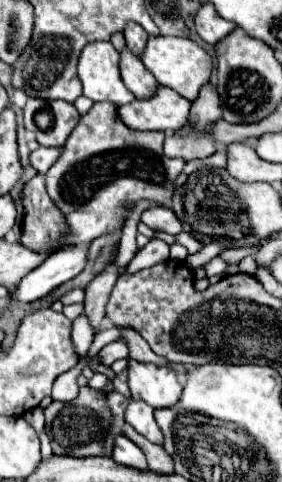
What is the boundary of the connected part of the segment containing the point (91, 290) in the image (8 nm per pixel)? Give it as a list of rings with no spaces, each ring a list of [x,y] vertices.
[[[108,264],[108,268],[94,278],[94,282],[90,282],[90,286],[86,288],[86,300],[84,300],[84,312],[88,316],[88,322],[92,326],[94,332],[100,330],[102,318],[104,318],[104,308],[108,304],[110,292],[118,280],[118,268],[112,264]]]

